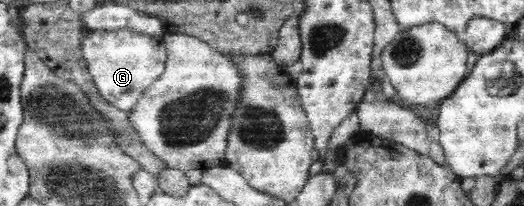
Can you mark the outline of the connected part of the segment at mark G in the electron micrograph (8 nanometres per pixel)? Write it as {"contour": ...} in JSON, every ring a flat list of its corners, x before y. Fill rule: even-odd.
{"contour":[[84,30,82,56,100,95,117,109,130,113,141,95,165,70,167,48,161,38,121,30]]}

